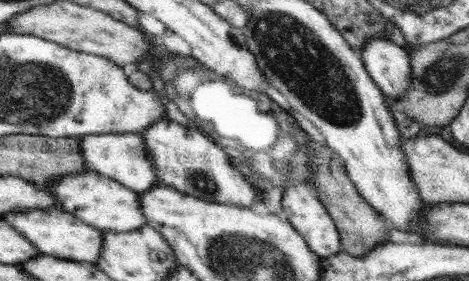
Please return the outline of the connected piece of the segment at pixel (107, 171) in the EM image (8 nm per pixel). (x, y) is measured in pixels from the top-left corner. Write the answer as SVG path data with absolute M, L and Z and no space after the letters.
M103 133L81 136L80 153L82 154L88 172L96 172L114 179L124 187L138 193L158 187L160 177L155 174L148 150L139 133Z

